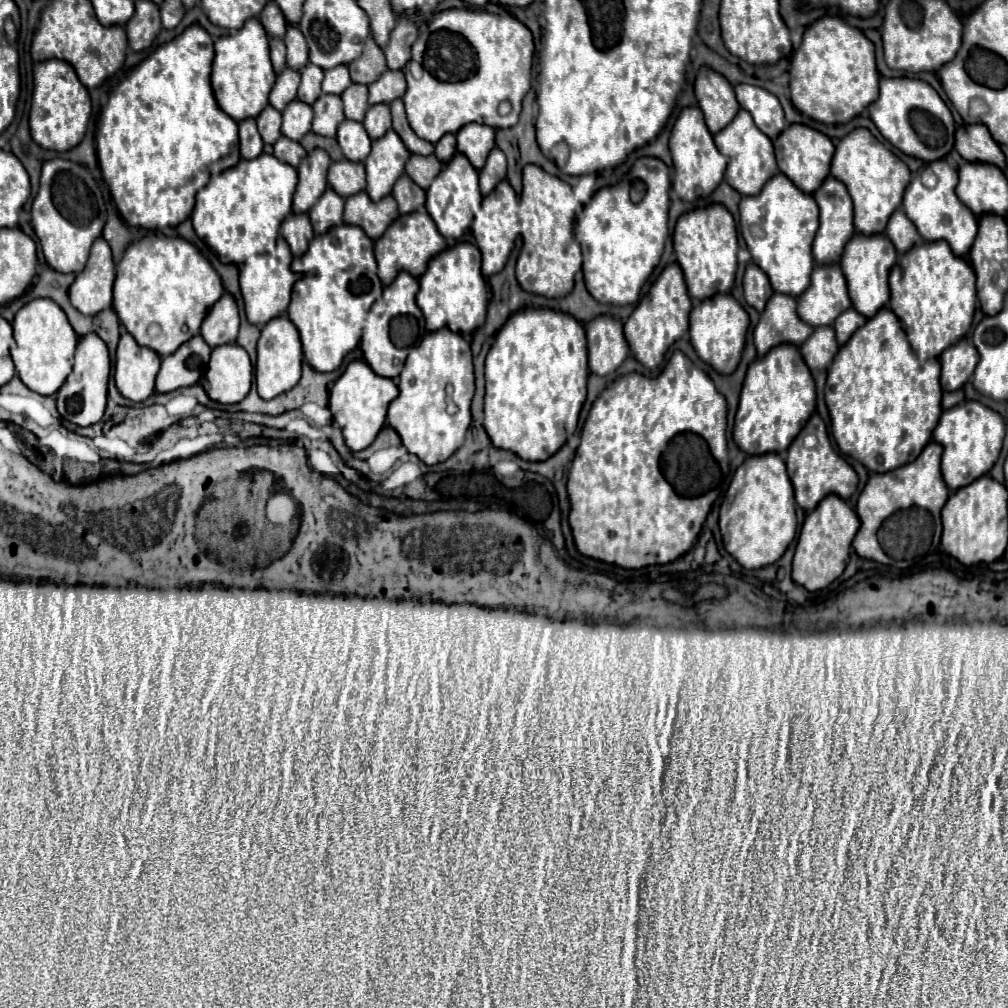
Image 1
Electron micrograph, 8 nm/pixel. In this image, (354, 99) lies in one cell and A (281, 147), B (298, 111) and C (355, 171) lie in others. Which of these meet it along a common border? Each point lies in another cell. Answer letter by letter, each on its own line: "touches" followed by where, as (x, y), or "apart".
A: apart
B: apart
C: apart

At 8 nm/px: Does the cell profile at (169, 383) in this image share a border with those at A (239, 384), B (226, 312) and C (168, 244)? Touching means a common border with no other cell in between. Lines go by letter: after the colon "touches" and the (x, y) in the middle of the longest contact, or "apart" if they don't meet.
A: touches (207, 366)
B: touches (205, 341)
C: touches (180, 345)

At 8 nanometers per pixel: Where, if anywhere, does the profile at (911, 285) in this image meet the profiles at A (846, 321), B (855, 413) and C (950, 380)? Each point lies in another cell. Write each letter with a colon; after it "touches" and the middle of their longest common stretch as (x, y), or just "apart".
A: apart
B: touches (907, 337)
C: touches (951, 345)

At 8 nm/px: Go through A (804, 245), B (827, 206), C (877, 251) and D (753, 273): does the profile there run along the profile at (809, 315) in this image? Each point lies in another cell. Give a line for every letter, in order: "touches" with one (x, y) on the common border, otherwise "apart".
A: touches (808, 283)
B: touches (826, 263)
C: touches (846, 284)
D: apart

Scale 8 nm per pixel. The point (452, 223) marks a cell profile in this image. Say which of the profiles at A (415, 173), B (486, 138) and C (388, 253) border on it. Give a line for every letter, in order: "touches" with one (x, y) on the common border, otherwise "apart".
A: touches (434, 177)
B: touches (468, 160)
C: touches (435, 225)

